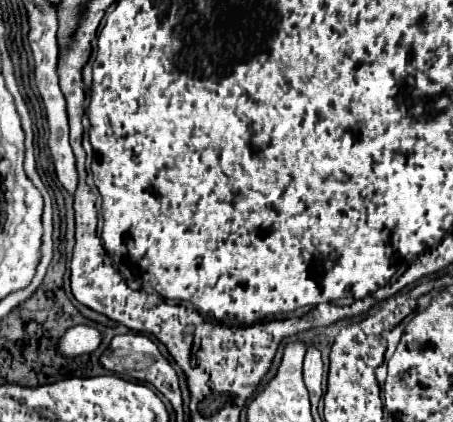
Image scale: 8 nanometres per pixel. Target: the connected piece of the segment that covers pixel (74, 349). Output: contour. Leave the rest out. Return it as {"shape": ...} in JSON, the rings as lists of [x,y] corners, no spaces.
{"shape":[[[75,325],[75,327],[69,327],[61,339],[57,341],[57,353],[65,359],[75,359],[75,357],[81,357],[81,355],[89,355],[93,353],[99,345],[101,345],[101,331],[97,331],[95,327],[91,325]]]}

